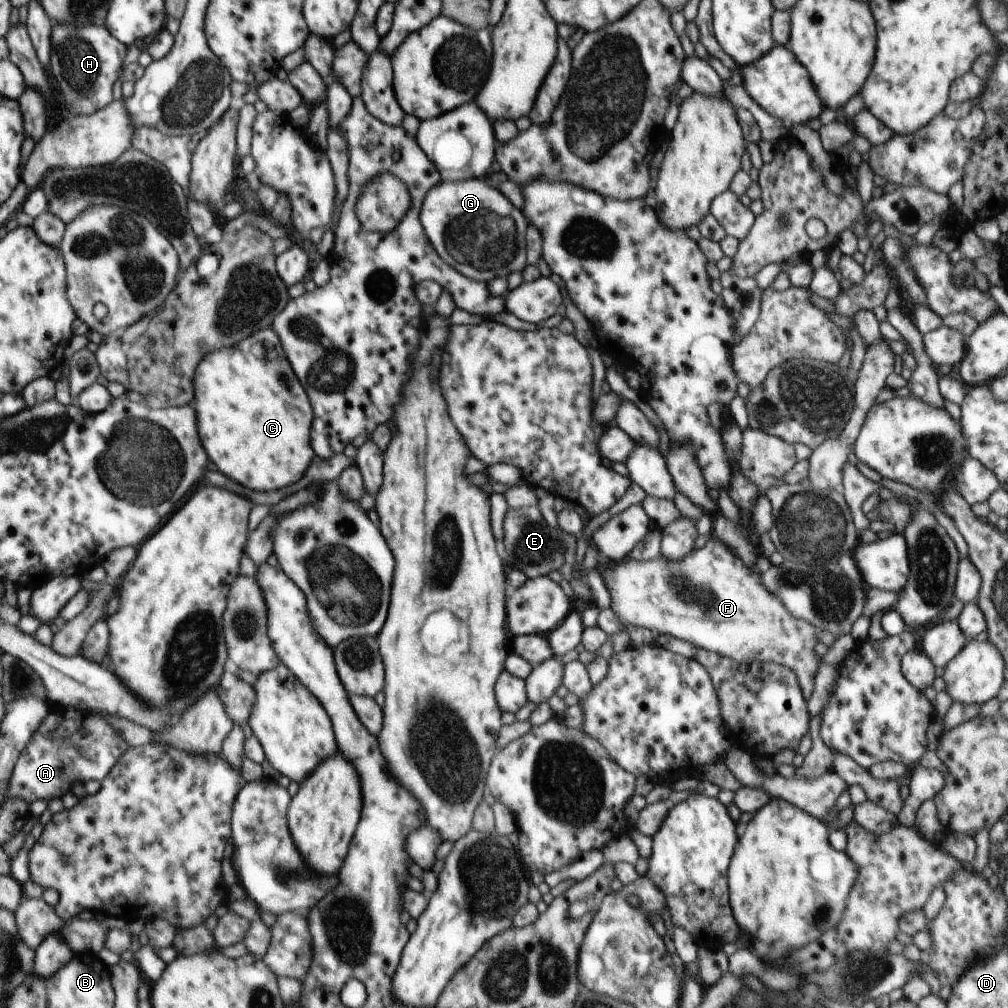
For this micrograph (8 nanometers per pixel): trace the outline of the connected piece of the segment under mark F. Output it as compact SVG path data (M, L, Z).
M712 537L710 540L703 546L697 549L692 549L682 560L671 561L666 557L659 555L655 559L641 561L633 559L632 557L624 557L618 561L612 561L611 565L605 567L600 565L599 562L596 566L597 571L600 573L608 592L612 598L611 608L618 616L619 619L623 622L625 628L620 631L618 634L610 635L609 638L613 638L614 652L615 655L617 652L620 652L628 646L628 627L631 626L644 626L648 628L654 634L670 634L674 638L680 638L694 644L698 649L704 649L708 652L719 654L723 657L731 658L734 662L761 662L761 663L776 663L790 670L794 671L794 674L797 676L800 688L803 692L803 697L808 700L813 695L813 690L815 689L815 674L819 669L819 656L814 651L816 644L818 644L818 639L816 639L816 633L821 631L816 628L813 624L810 624L806 619L796 618L793 614L790 614L790 611L787 609L787 606L781 601L779 596L776 596L776 593L770 592L765 587L765 584L762 584L761 576L759 572L755 569L747 567L745 562L738 558L732 550L730 550L718 537Z

